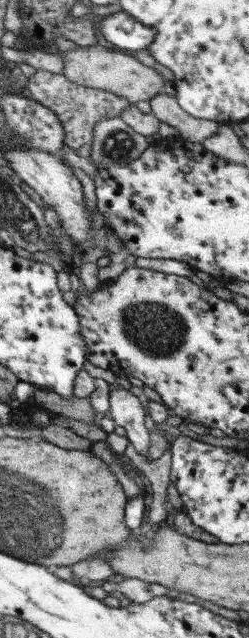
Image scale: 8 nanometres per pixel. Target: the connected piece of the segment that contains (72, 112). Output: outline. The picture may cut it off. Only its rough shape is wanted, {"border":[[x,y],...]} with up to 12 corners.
{"border":[[36,70],[26,94],[56,113],[64,143],[92,141],[95,124],[132,105]]}

